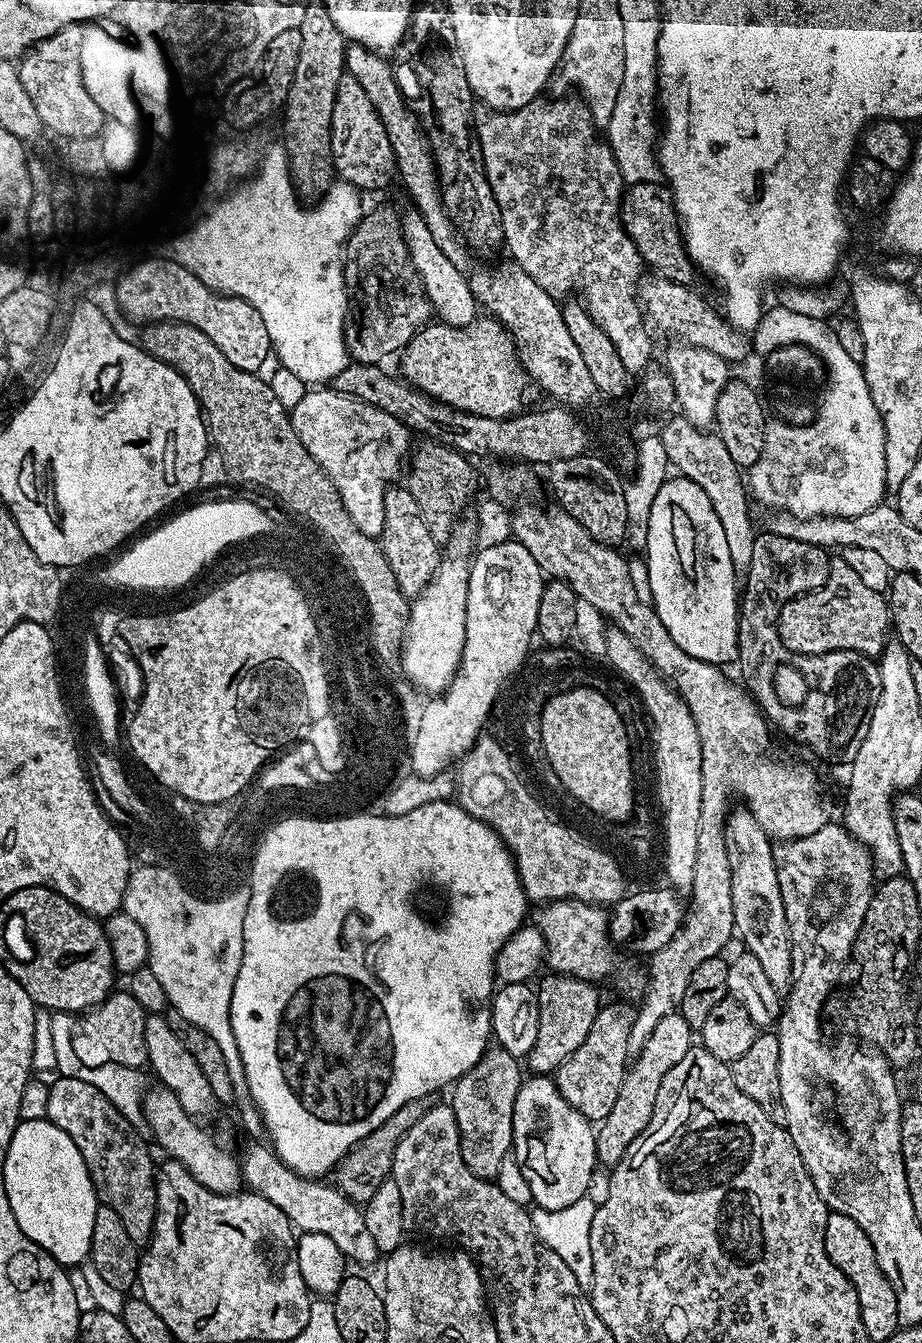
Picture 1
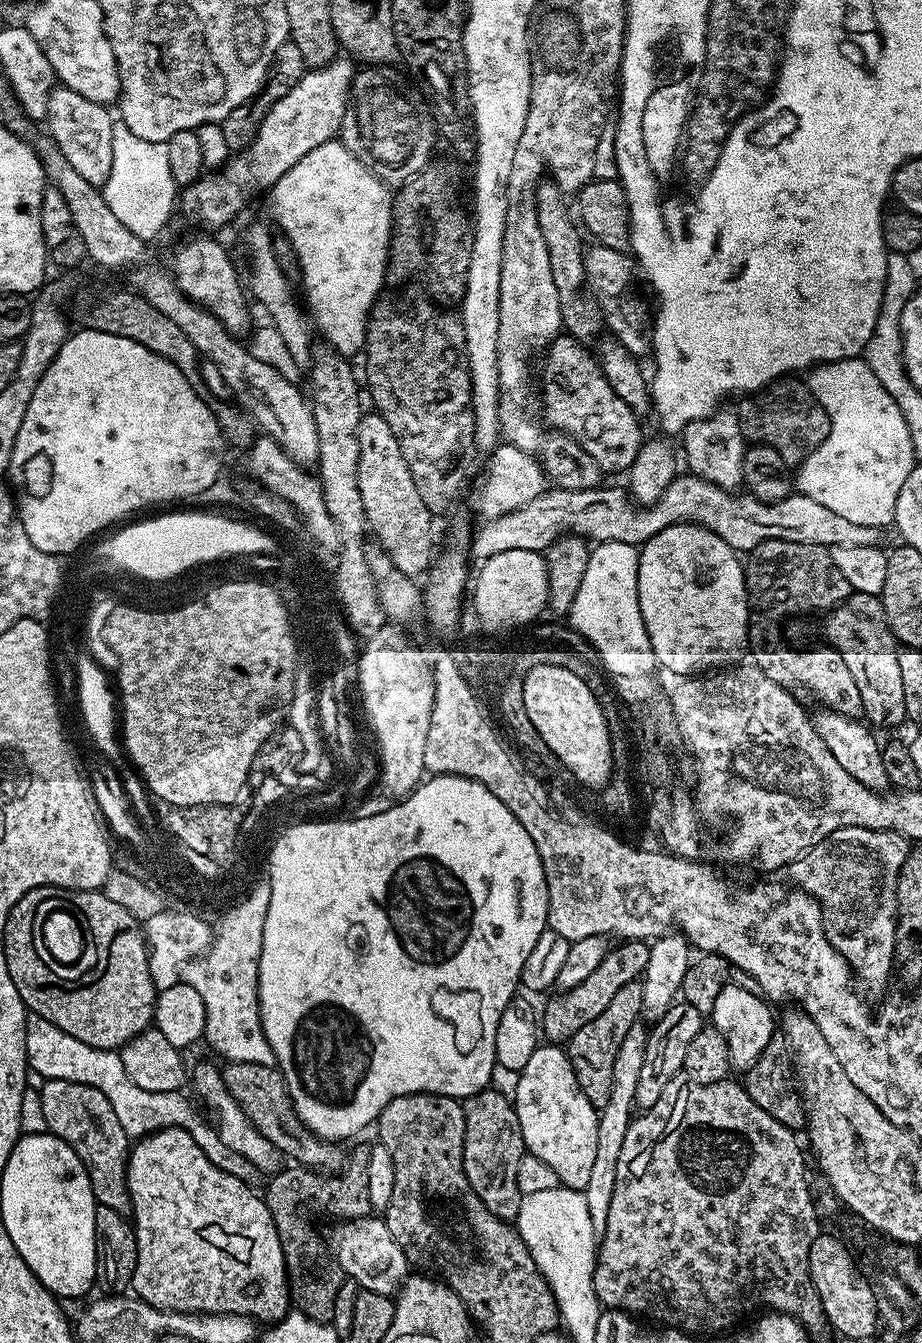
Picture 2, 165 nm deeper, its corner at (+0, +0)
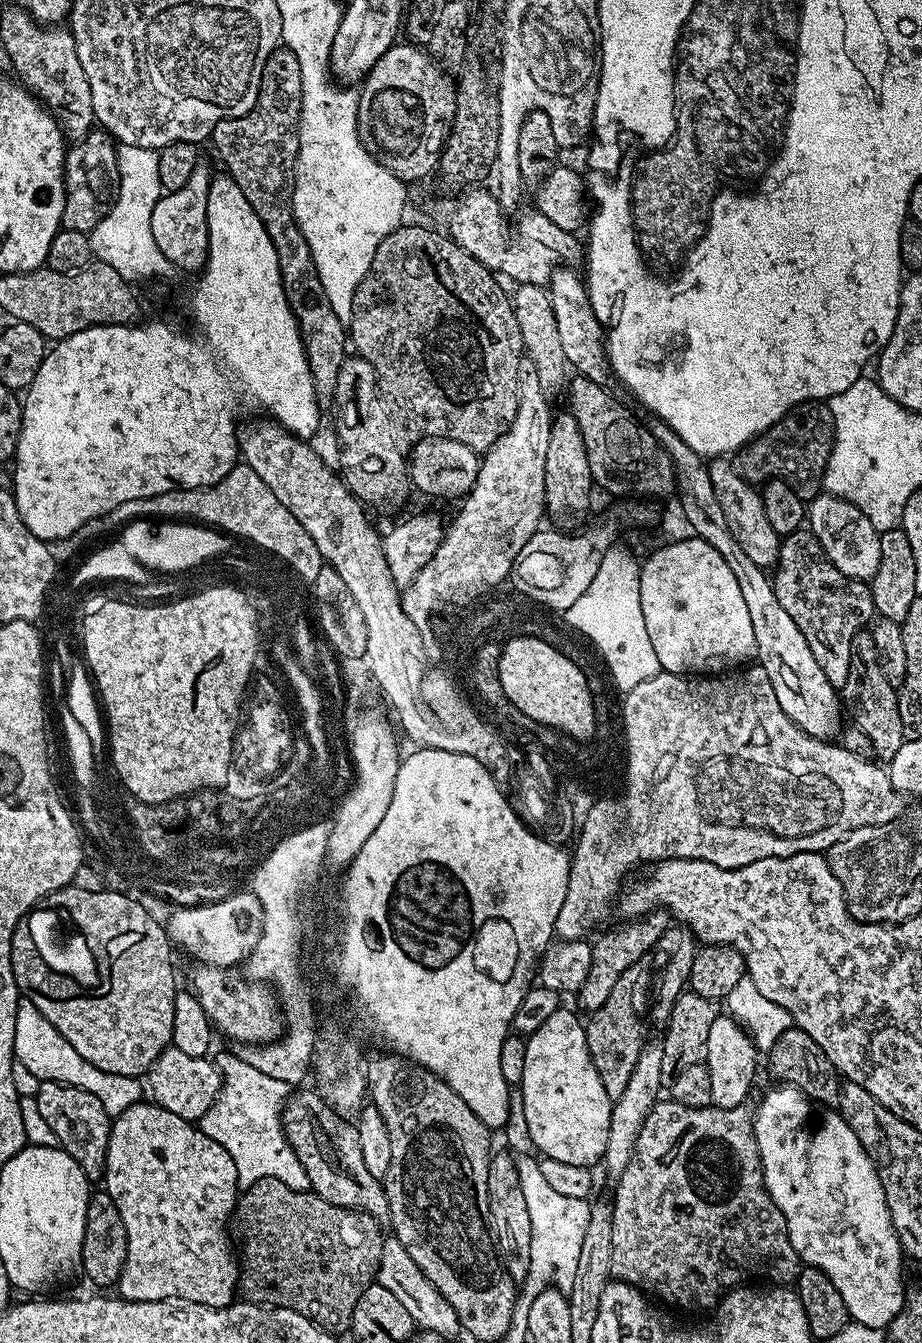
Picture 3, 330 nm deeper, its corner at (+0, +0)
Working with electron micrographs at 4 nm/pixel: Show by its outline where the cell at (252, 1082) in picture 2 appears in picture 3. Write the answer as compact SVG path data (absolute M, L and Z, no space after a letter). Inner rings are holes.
M304 1090L293 1091L285 1102L283 1125L285 1138L306 1170L311 1191L334 1206L353 1208L355 1212L365 1212L381 1222L387 1221L388 1199L384 1185L370 1174L370 1170L366 1170L355 1127L344 1129L340 1125L343 1123L333 1115L319 1092L300 1091Z

